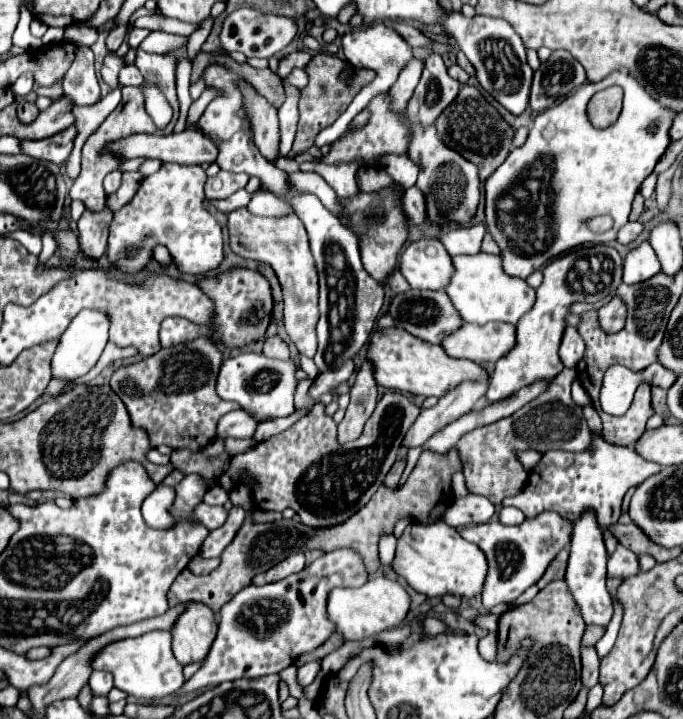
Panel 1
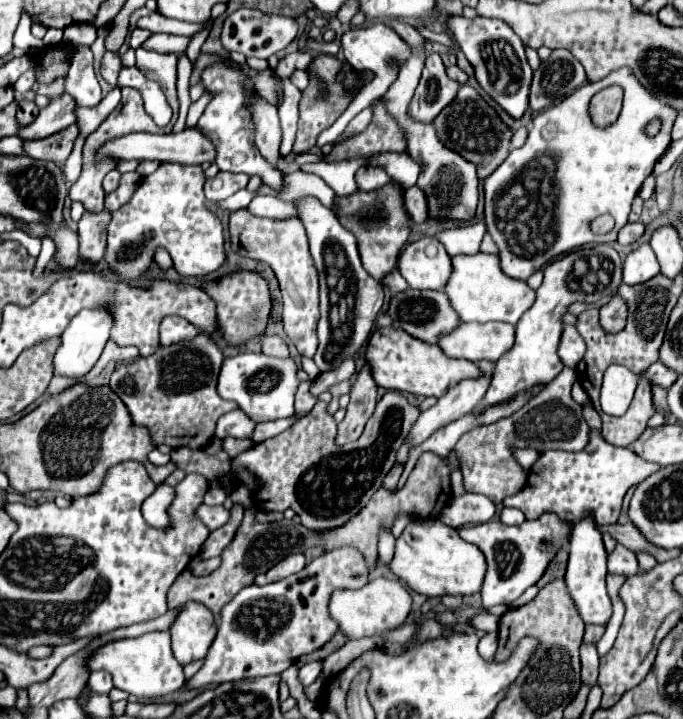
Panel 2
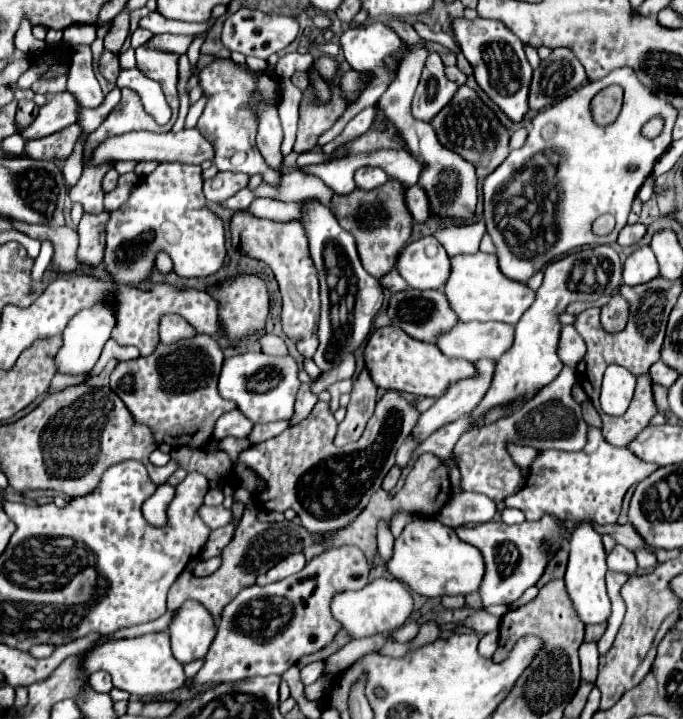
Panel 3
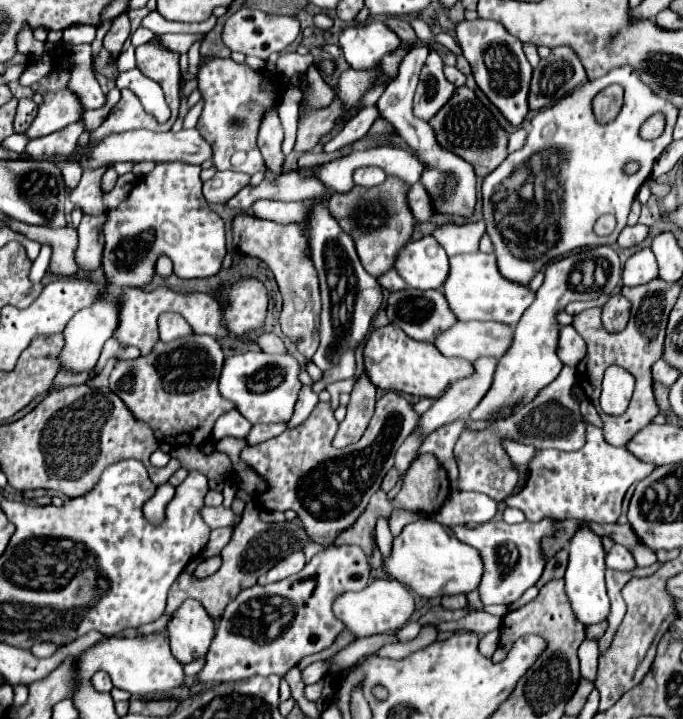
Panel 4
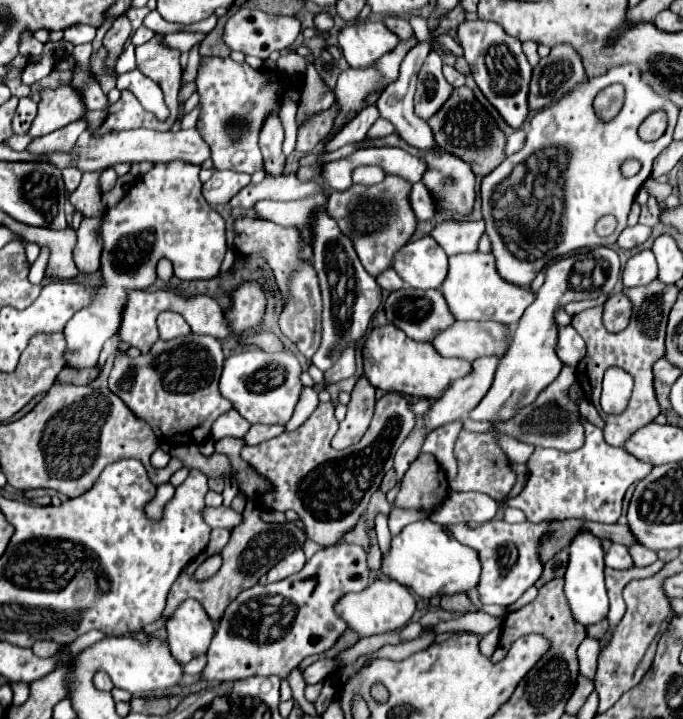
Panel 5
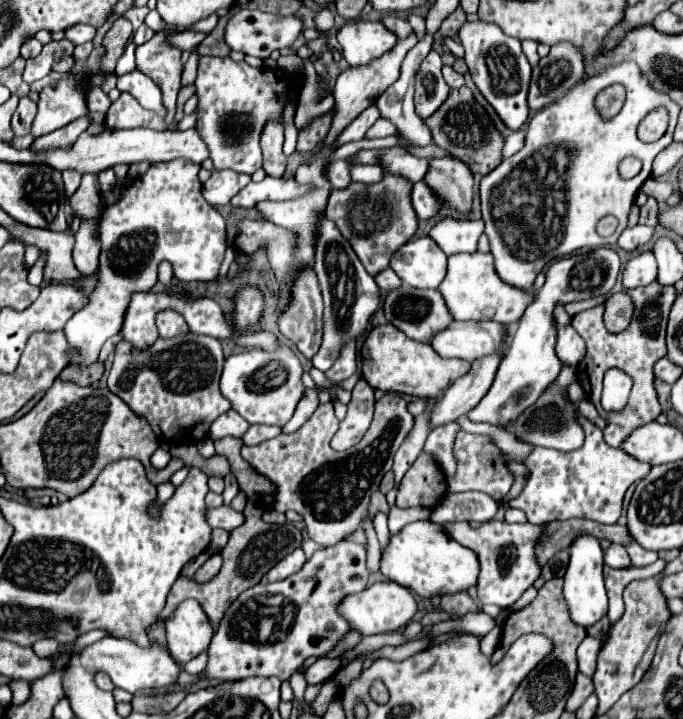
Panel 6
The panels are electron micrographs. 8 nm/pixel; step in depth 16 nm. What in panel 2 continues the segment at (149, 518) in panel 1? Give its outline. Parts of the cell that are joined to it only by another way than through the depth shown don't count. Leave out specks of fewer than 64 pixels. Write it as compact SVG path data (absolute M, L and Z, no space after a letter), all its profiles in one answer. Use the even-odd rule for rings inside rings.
M158 486L156 492L142 504L142 514L144 514L144 520L154 526L154 528L164 528L168 526L168 506L172 504L174 500L174 488L172 486Z

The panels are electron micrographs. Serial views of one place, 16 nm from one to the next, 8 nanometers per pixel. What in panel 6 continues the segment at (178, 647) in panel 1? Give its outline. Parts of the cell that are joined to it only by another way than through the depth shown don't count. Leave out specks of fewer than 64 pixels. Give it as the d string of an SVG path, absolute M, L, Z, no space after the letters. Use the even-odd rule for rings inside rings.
M196 600L180 602L164 626L168 650L180 664L186 664L206 650L214 634L208 616L204 614L202 606L196 604Z

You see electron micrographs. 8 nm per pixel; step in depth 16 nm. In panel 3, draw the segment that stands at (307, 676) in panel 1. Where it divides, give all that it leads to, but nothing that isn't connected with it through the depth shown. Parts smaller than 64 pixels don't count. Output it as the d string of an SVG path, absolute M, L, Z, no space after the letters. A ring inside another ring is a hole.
M312 662L308 664L306 668L300 670L300 676L302 676L302 682L308 686L308 684L314 684L322 674L324 674L324 662Z

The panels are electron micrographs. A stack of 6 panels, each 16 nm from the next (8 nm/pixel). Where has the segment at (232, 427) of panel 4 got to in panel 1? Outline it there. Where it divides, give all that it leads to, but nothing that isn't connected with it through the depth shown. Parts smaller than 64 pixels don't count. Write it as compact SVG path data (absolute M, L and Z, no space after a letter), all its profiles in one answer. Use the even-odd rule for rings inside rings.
M234 410L224 414L218 420L218 428L216 428L216 436L218 438L252 438L256 430L256 420L252 420L248 414L244 414L242 410Z

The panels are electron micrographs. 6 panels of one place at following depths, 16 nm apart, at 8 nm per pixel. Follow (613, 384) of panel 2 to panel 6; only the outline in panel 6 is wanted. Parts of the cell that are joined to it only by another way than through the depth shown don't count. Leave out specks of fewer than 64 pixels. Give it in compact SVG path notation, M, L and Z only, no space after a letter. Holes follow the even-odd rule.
M611 368L603 379L601 405L607 412L620 412L628 402L632 380L622 370Z

